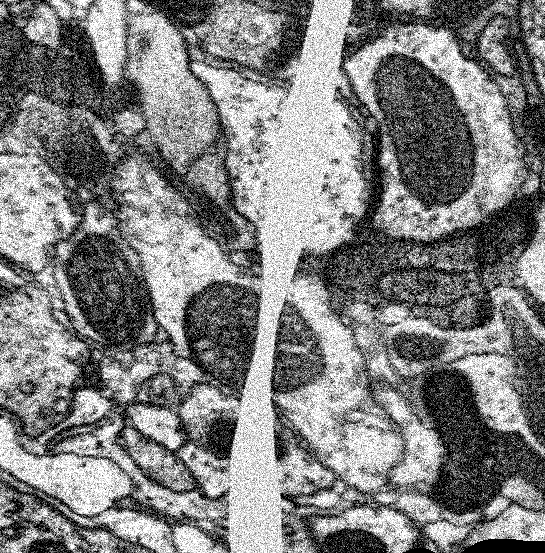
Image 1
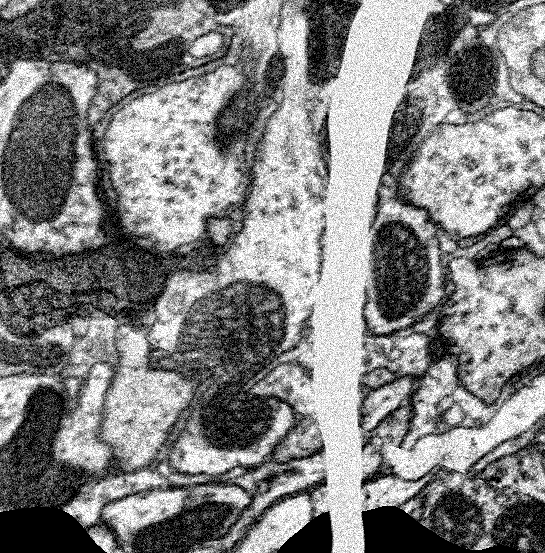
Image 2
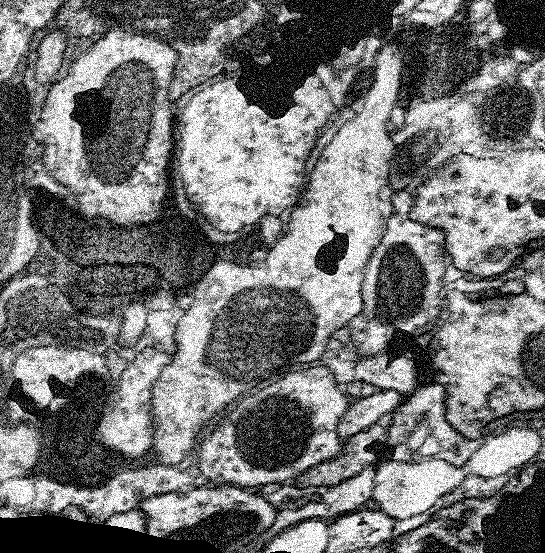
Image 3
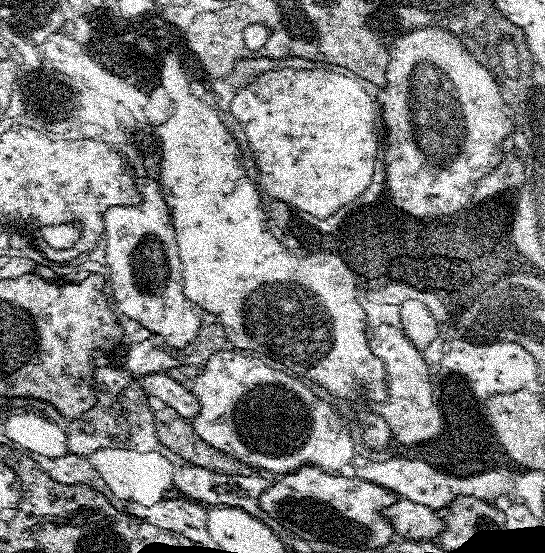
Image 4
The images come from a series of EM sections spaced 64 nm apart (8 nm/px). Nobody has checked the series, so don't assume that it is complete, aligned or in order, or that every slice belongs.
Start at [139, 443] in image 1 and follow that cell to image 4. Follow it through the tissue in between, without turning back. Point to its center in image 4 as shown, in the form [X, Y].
[176, 434]

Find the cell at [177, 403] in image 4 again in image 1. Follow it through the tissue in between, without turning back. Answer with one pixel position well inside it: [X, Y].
[162, 426]

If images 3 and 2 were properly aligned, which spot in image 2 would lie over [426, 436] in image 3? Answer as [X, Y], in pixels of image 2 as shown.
[451, 408]

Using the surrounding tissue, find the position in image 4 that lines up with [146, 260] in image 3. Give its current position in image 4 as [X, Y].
[405, 252]

